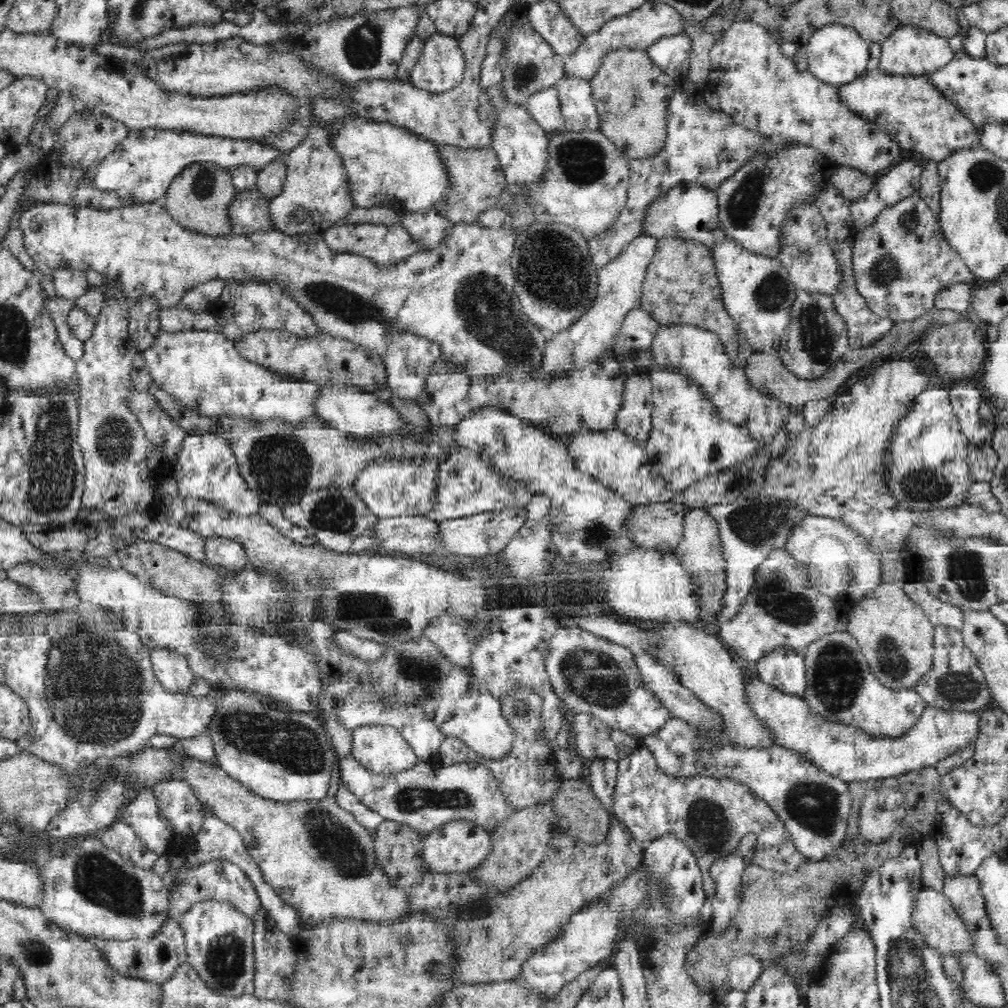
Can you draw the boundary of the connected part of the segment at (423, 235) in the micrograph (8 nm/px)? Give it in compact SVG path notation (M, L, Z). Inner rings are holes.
M426 209L414 213L407 212L402 226L412 233L414 239L418 239L424 245L422 251L429 251L443 239L445 231L451 227L451 223L437 211Z

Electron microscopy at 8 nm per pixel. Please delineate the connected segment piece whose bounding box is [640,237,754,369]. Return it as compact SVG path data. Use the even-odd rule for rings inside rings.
M678 237L658 239L658 250L648 265L643 282L640 307L660 325L686 323L715 332L734 367L744 369L753 356L752 345L723 303L711 248L702 243Z

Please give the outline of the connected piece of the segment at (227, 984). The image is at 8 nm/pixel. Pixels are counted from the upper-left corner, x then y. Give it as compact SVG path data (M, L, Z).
M202 899L187 908L179 920L185 936L188 963L192 963L210 988L226 996L242 996L254 992L256 949L254 949L255 917L244 913L230 899Z

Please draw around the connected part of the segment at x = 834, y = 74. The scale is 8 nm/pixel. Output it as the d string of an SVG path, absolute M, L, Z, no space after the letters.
M840 23L825 25L819 28L806 44L807 70L817 80L839 87L857 80L870 62L870 43L866 42L854 27Z

